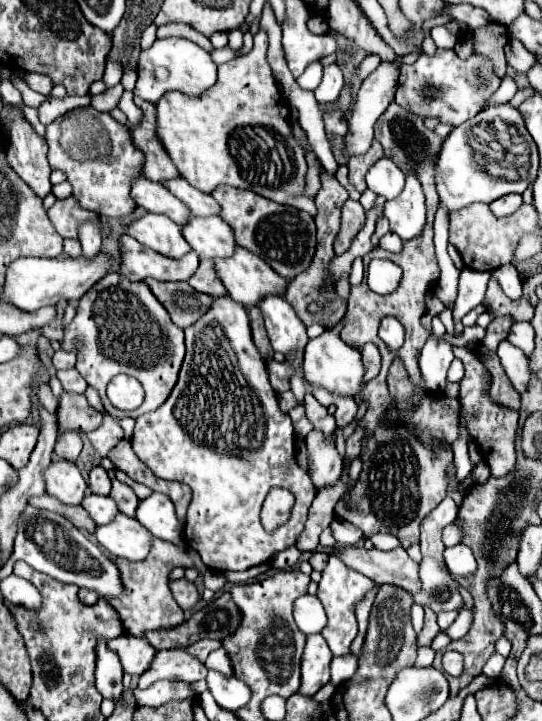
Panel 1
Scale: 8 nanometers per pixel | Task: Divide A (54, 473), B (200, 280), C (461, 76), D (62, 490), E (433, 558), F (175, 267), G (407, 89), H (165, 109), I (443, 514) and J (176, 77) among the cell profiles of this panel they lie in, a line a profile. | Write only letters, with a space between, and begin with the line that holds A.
A D
B
C G
E I
F
H
J

